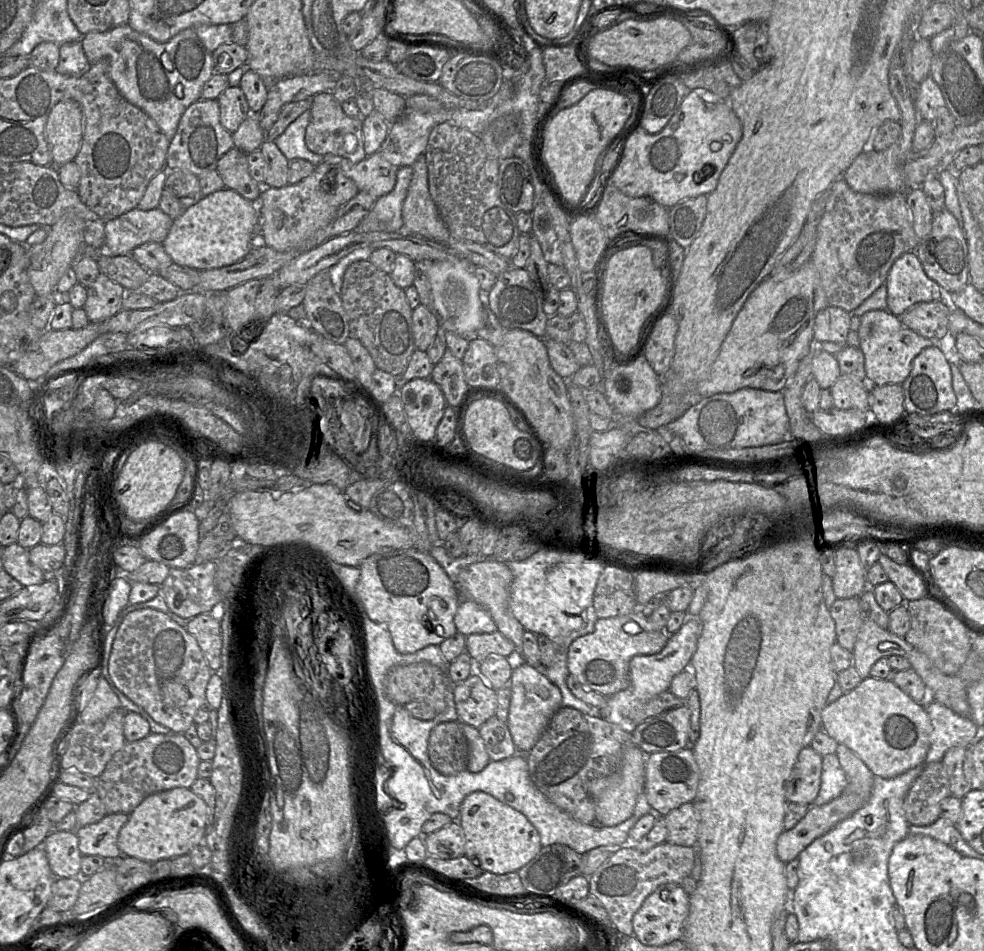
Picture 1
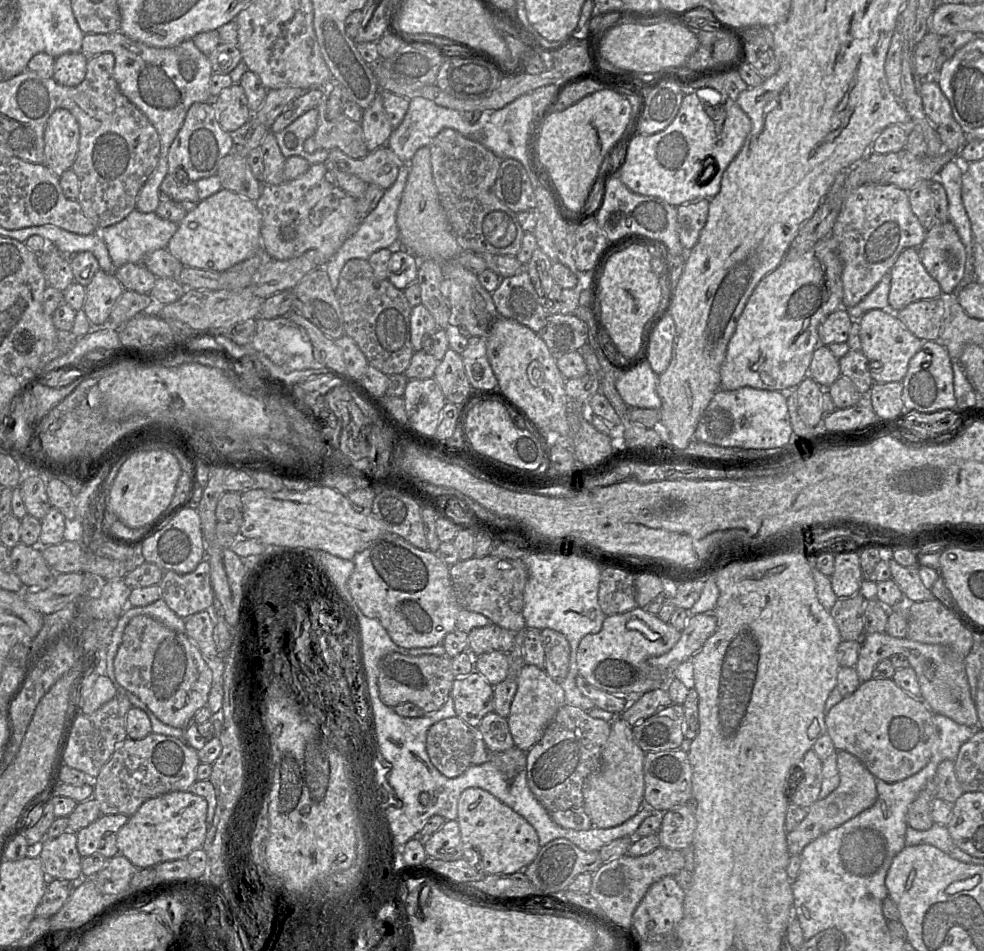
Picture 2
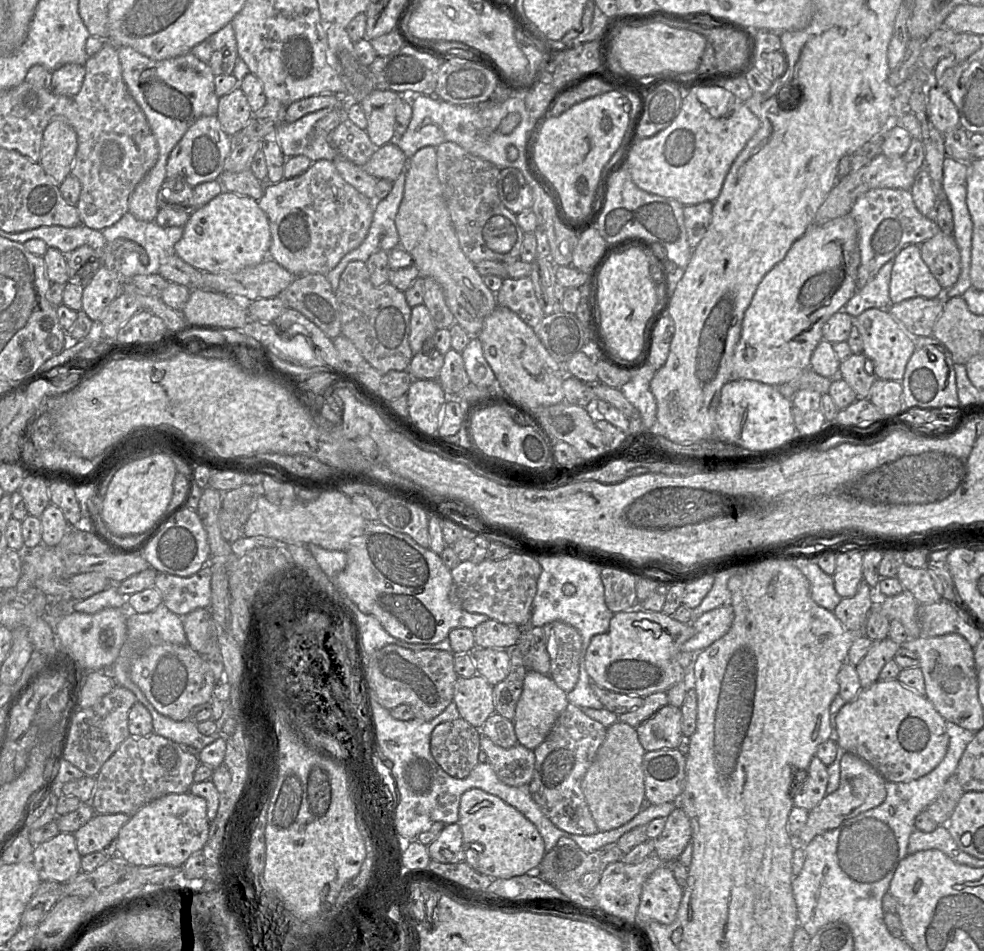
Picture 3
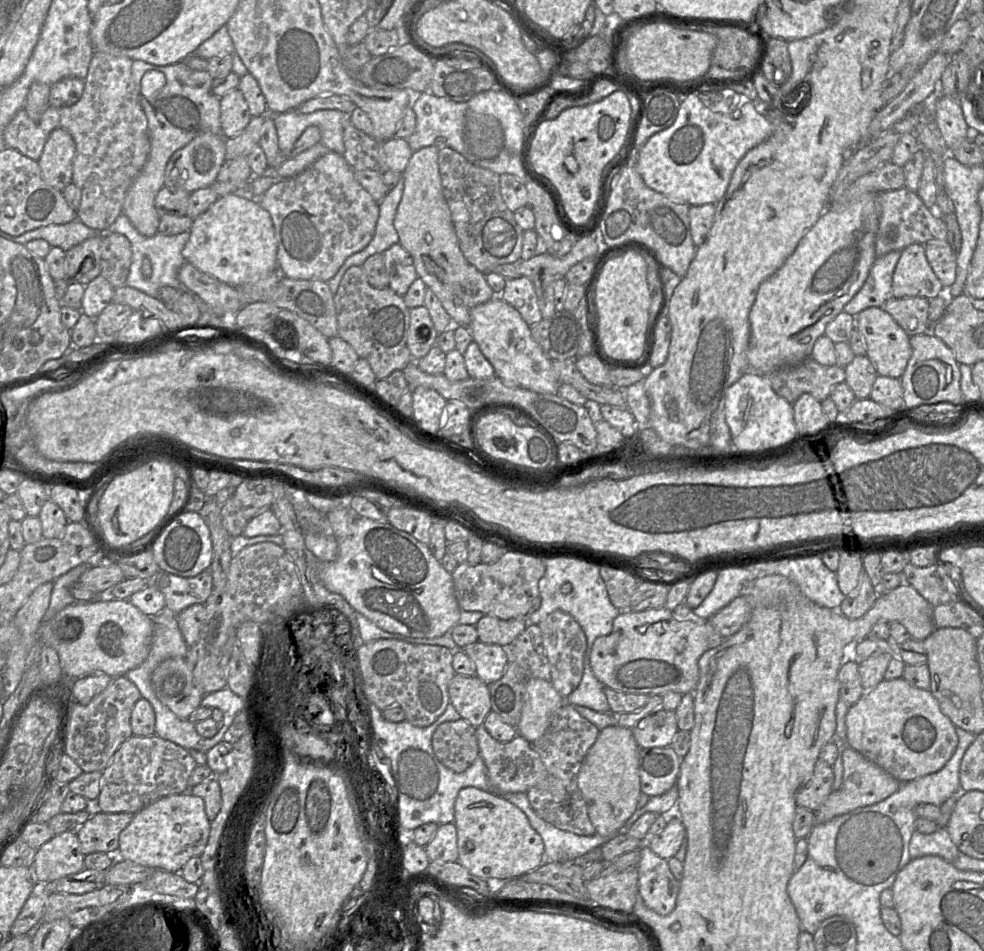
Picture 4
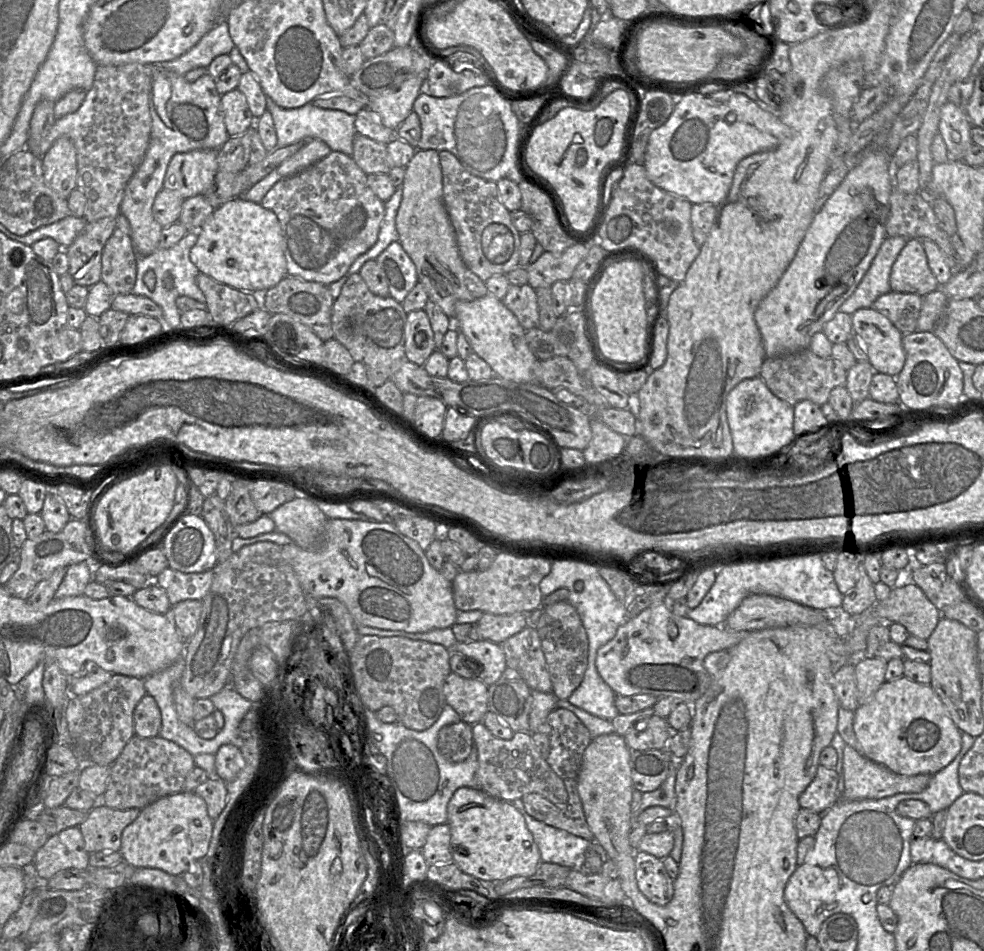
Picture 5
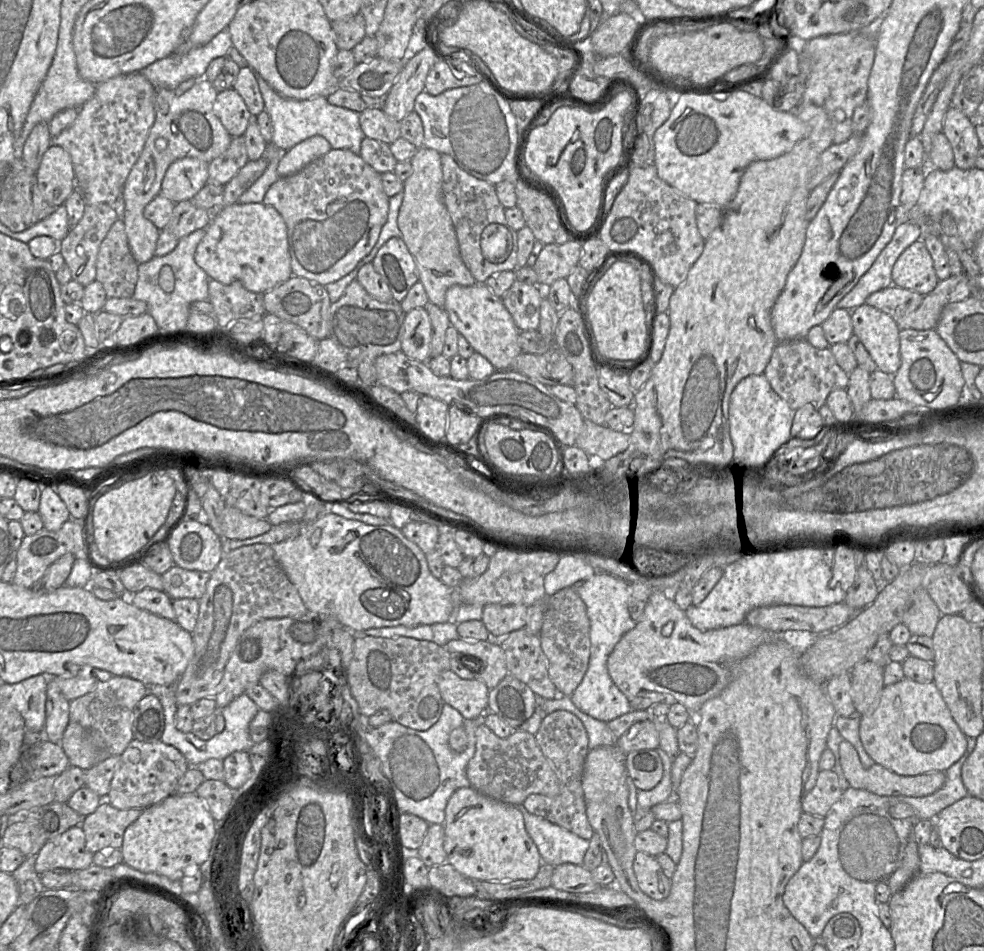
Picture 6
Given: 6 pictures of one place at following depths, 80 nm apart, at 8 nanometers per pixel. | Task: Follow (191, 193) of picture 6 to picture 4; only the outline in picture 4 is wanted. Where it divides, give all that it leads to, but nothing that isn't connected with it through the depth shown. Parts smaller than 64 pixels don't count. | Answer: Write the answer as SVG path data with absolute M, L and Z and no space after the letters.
M205 132L196 136L186 146L175 151L165 169L164 185L169 188L184 189L189 193L210 187L226 160L225 141L226 138L222 134Z

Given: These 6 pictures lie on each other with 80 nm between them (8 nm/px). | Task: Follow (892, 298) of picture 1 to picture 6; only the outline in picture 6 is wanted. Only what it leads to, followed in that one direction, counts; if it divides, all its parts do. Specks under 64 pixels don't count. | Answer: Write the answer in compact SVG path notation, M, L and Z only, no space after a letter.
M923 241L909 245L896 260L892 269L892 284L925 296L934 291L939 280L932 257Z

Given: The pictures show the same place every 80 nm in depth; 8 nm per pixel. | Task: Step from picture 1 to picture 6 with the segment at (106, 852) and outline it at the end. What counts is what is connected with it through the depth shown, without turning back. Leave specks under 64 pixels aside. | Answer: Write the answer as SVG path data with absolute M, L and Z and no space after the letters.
M108 794L100 796L96 810L82 816L86 849L93 854L102 849L120 849L126 828L141 815L142 810L117 809L110 804Z

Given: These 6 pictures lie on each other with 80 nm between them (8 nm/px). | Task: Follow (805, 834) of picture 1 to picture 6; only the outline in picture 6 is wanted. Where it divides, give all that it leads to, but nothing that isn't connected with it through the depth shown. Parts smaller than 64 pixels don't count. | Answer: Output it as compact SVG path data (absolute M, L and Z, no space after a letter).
M842 740L840 743L839 754L841 767L849 783L849 787L866 790L879 796L923 797L936 792L945 782L945 773L943 771L931 771L915 776L903 776L876 763L869 768L864 768L857 751L847 740Z

